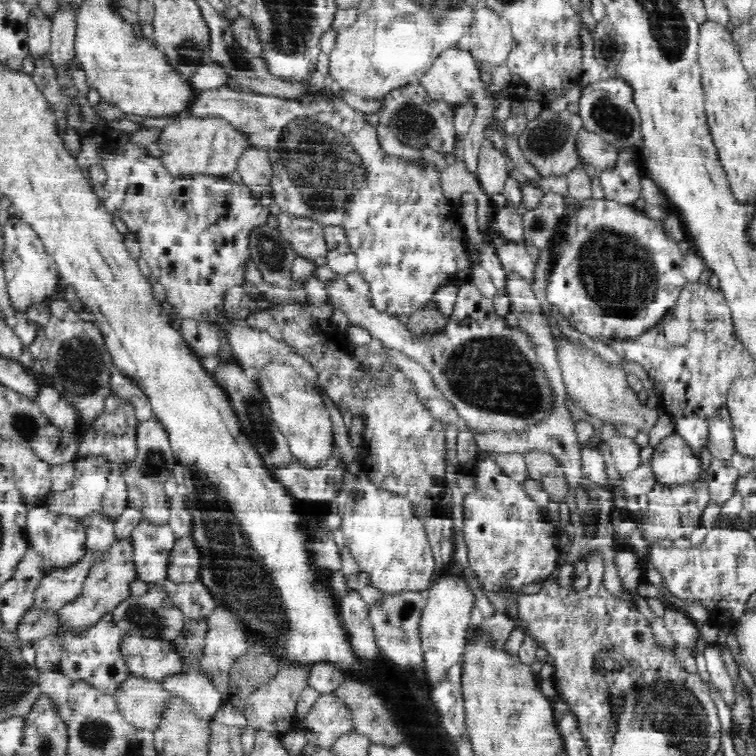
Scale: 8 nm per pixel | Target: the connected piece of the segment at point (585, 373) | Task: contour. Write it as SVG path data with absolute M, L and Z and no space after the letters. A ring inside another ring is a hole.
M562 338L562 346L558 349L559 367L562 370L561 375L565 384L569 398L586 413L599 418L608 425L628 424L634 426L636 432L648 433L658 420L657 410L649 408L644 403L643 394L636 393L626 381L626 374L618 367L612 367L603 361L596 353L584 347L584 349L574 348L571 344Z

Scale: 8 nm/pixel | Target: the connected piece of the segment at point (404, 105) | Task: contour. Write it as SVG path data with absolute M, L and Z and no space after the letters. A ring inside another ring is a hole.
M420 80L384 94L380 98L380 108L376 110L376 116L380 124L389 128L404 146L412 146L420 151L422 148L430 148L438 152L442 159L454 154L455 108L447 102L430 98Z

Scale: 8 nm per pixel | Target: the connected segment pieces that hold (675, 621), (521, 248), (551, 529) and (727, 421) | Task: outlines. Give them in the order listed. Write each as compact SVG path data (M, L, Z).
M666 607L661 618L664 620L666 630L672 634L679 646L689 649L696 646L700 636L699 630L683 609Z
M508 244L497 252L497 255L508 277L515 276L532 287L534 278L536 278L536 264L532 262L525 244Z
M498 468L496 472L490 470L488 474L478 472L476 490L472 496L466 498L463 504L463 530L468 548L461 555L467 562L468 570L478 577L479 586L483 585L491 592L496 590L506 578L509 578L512 588L522 588L537 580L548 581L562 551L559 543L560 533L536 504L537 502L526 492L523 483L516 482L506 474L498 474Z
M726 406L720 407L709 422L707 449L710 450L714 458L724 461L724 465L730 465L732 456L736 454L733 424Z

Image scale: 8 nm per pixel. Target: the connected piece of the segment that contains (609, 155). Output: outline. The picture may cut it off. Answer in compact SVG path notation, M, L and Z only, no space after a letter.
M584 128L576 134L575 145L579 160L601 171L617 162L617 153L620 151L604 137Z

